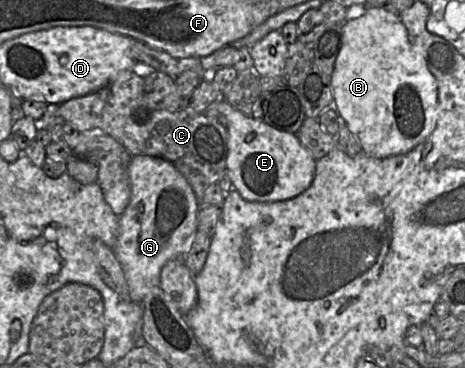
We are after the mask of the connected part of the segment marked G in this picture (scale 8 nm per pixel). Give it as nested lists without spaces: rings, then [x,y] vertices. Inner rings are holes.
[[[134,156],[128,168],[131,199],[120,217],[120,231],[112,248],[120,262],[129,288],[130,301],[141,304],[151,288],[160,284],[160,272],[165,263],[182,259],[197,231],[197,216],[201,207],[186,178],[169,161],[149,156]]]

